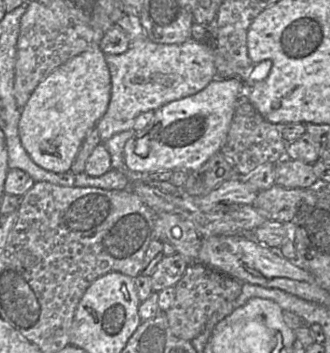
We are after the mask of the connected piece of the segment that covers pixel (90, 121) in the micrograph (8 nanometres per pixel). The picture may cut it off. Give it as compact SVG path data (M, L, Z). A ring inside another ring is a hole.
M99 47L86 50L55 69L38 84L21 109L19 136L31 159L48 171L70 171L87 133L106 113L110 95L110 72Z

